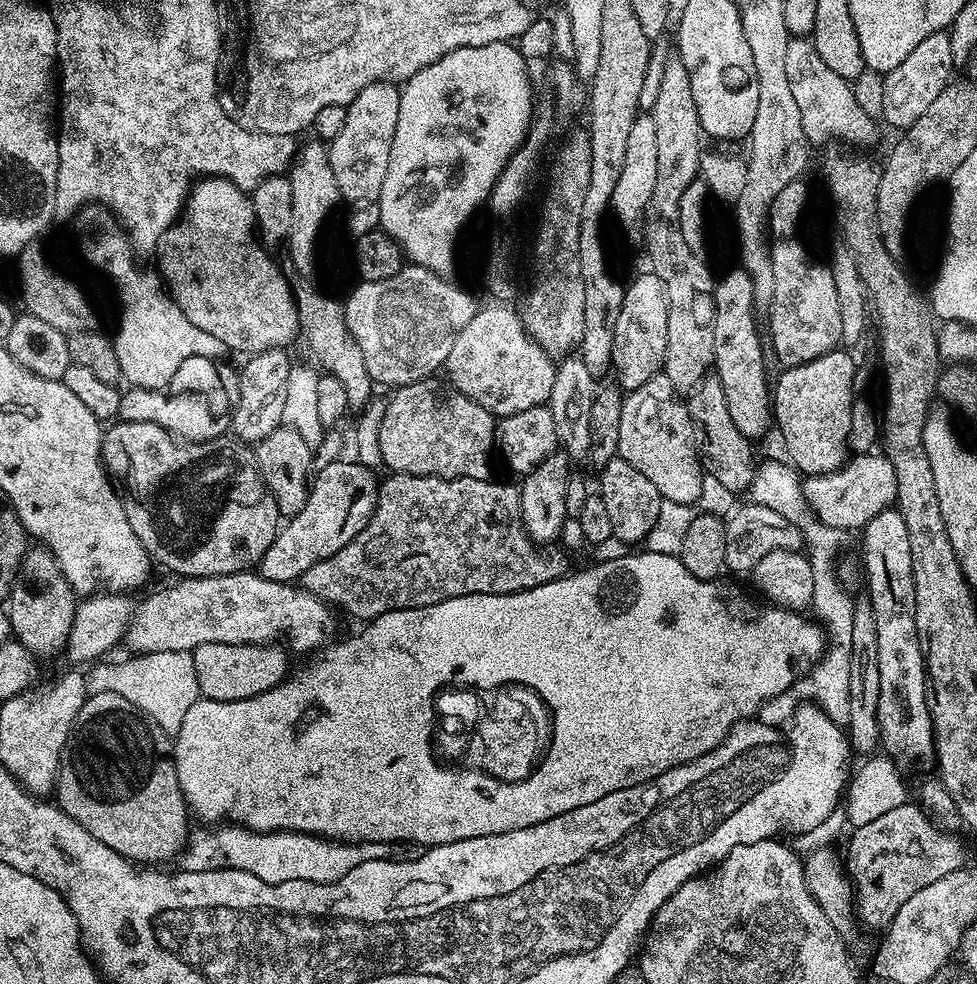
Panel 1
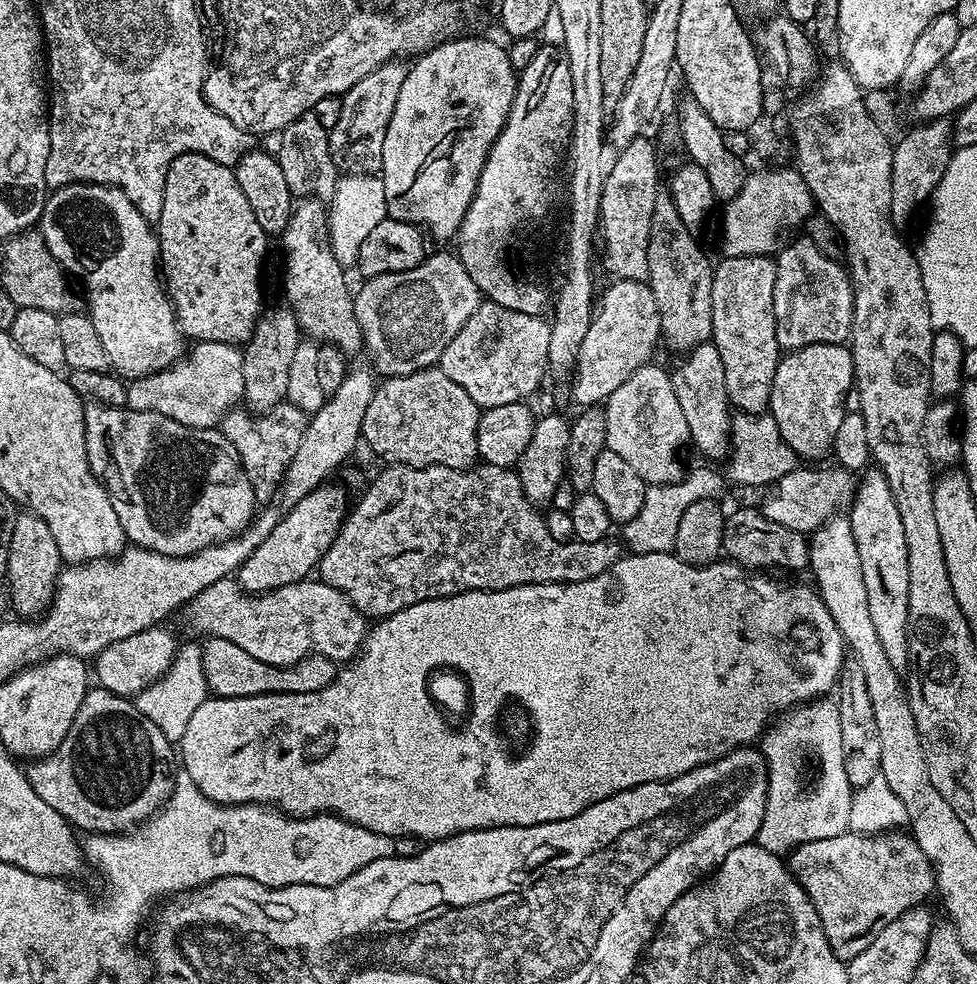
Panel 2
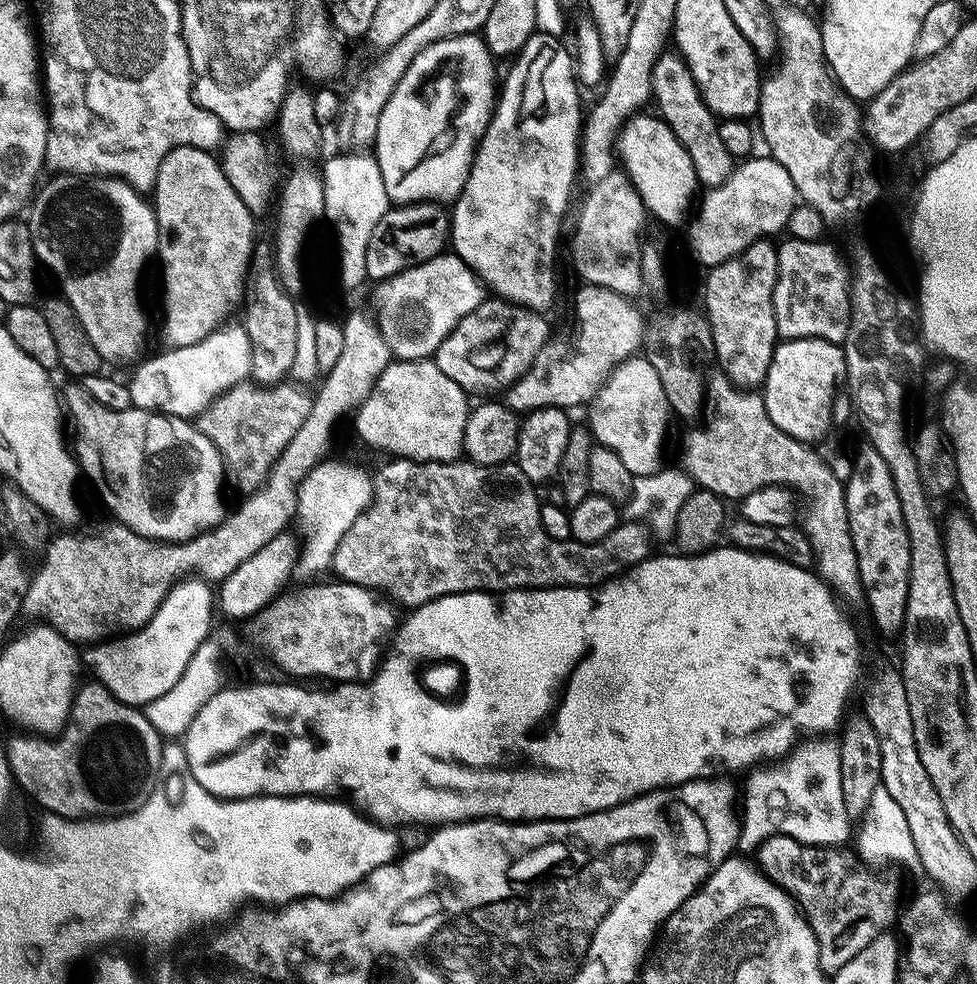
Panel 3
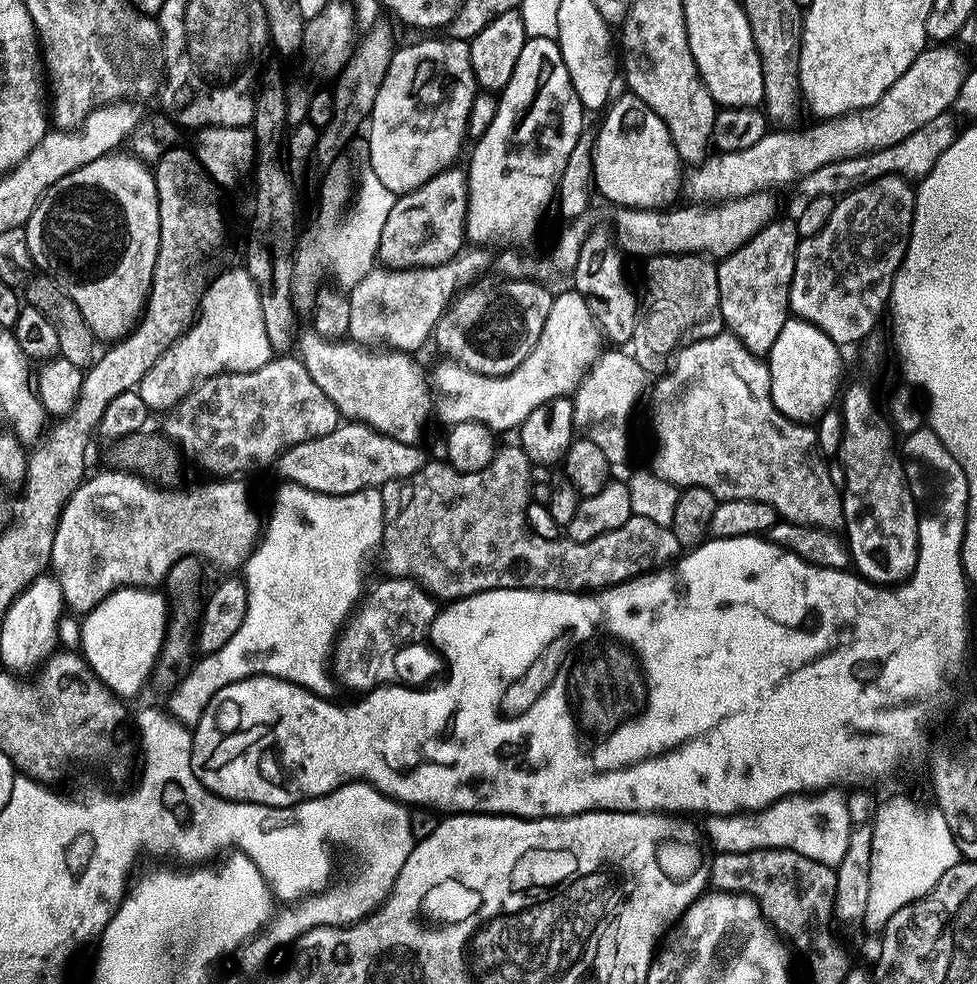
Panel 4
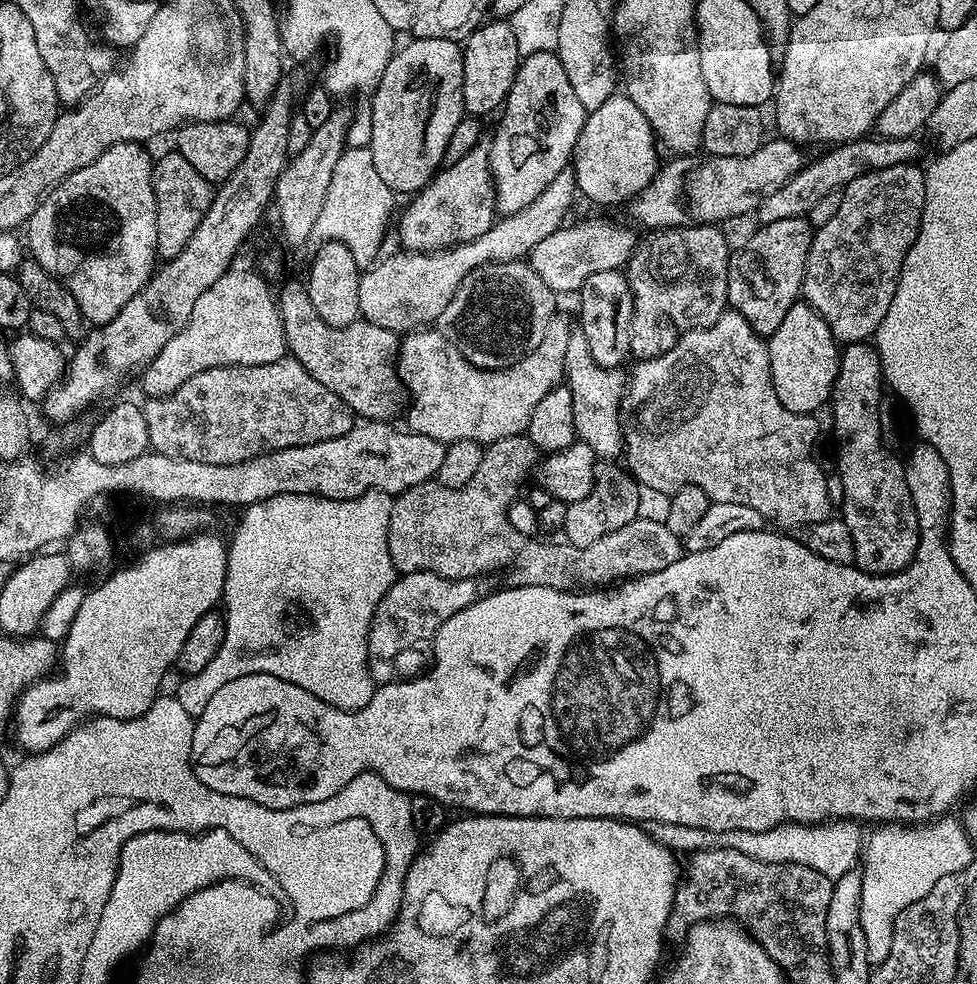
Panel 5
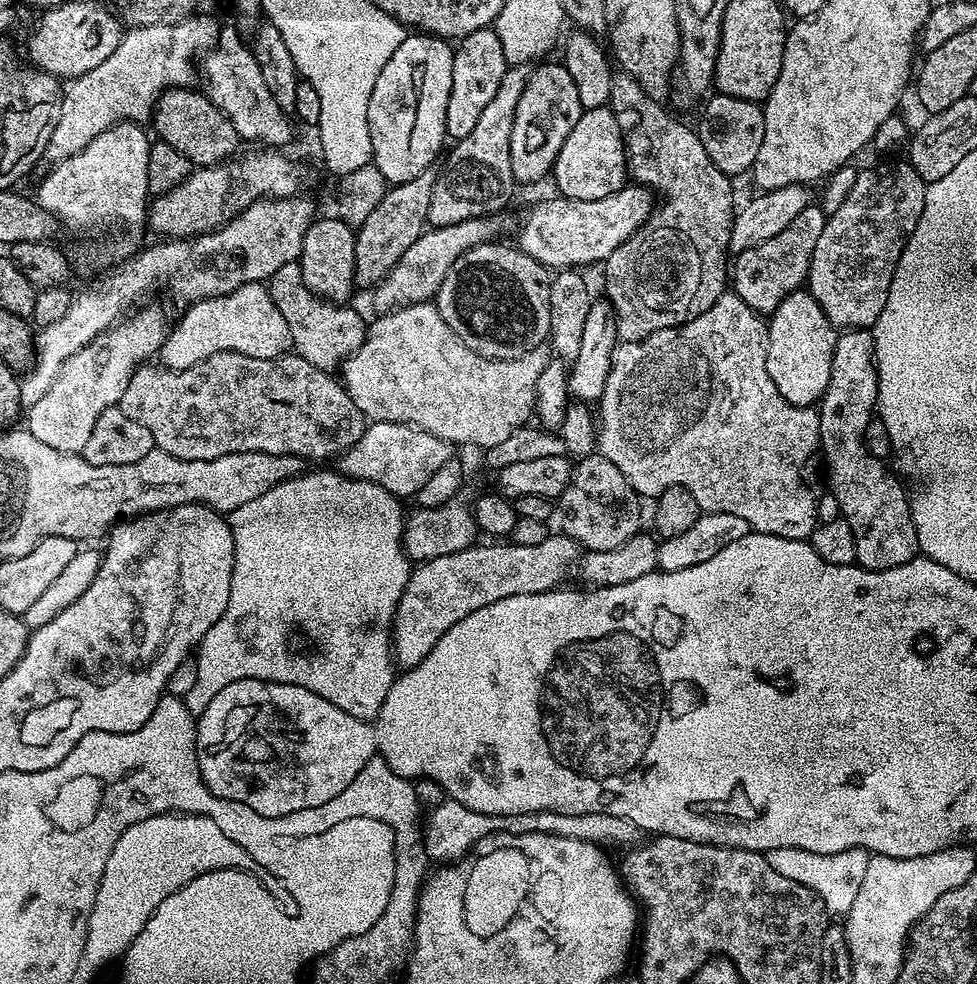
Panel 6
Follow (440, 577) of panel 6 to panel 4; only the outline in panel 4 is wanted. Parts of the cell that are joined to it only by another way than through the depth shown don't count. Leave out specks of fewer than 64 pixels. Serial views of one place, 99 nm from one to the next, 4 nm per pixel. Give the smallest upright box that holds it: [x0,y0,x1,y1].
[334,578,438,690]

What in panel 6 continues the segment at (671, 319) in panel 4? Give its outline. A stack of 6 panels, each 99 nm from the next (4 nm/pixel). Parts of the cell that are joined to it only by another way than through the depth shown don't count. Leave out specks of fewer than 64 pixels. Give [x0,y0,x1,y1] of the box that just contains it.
[603,70,734,341]

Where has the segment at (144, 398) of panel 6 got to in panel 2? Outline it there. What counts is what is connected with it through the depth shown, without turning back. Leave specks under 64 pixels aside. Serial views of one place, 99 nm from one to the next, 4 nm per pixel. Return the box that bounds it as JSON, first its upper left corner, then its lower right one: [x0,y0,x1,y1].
[218,402,309,506]

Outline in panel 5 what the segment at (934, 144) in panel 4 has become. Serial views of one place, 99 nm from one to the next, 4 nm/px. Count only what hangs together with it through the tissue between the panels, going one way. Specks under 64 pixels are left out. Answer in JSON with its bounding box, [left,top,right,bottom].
[754,136,920,224]

